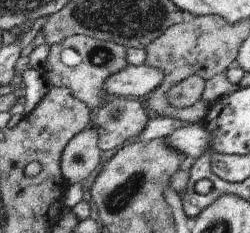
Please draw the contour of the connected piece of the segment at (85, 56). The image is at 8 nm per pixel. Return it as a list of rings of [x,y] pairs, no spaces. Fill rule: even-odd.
[[[71,35],[52,44],[47,58],[38,68],[47,87],[65,87],[72,95],[84,102],[89,110],[96,109],[107,98],[102,92],[102,84],[113,73],[119,72],[126,64],[126,46],[113,41],[102,41],[83,35]]]

